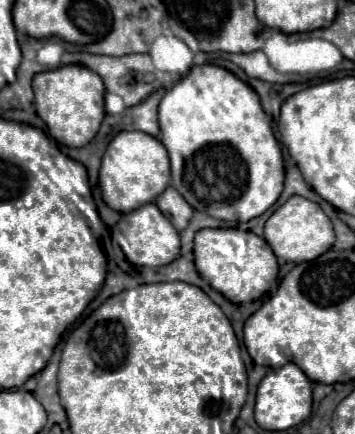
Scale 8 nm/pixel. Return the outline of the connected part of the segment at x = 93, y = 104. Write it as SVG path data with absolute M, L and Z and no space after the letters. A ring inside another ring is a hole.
M64 65L54 71L38 73L32 81L32 89L36 95L36 113L46 123L50 137L66 147L84 147L94 139L104 117L104 83L100 75L84 65Z

